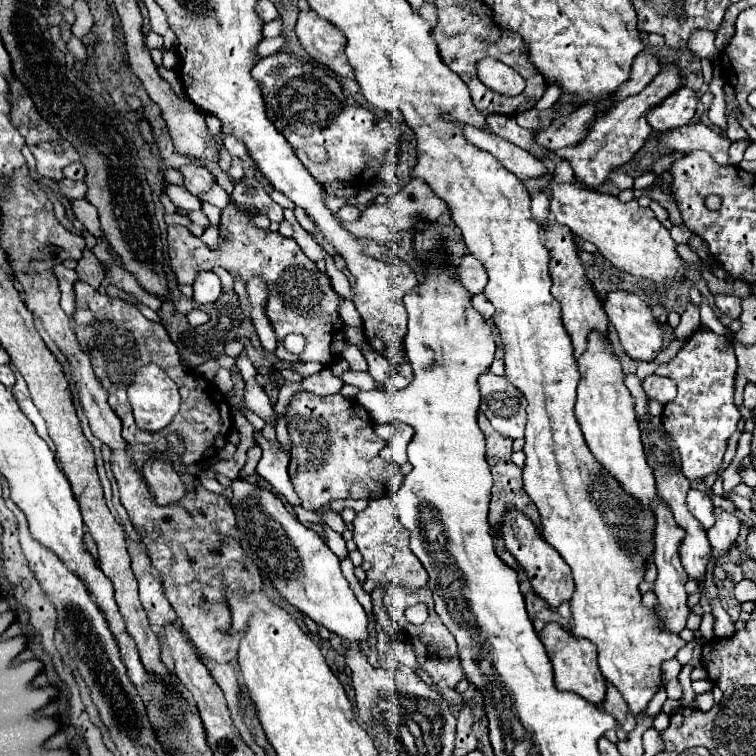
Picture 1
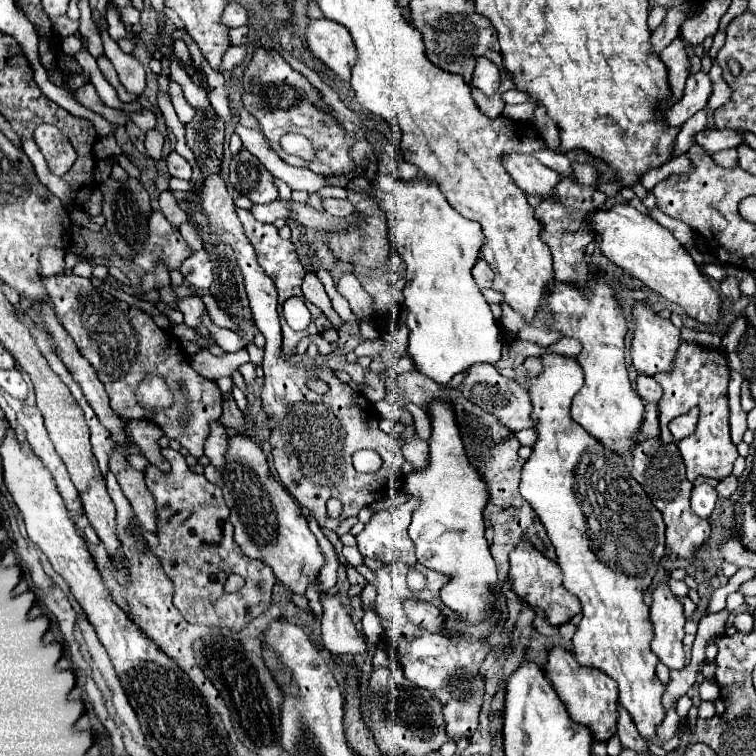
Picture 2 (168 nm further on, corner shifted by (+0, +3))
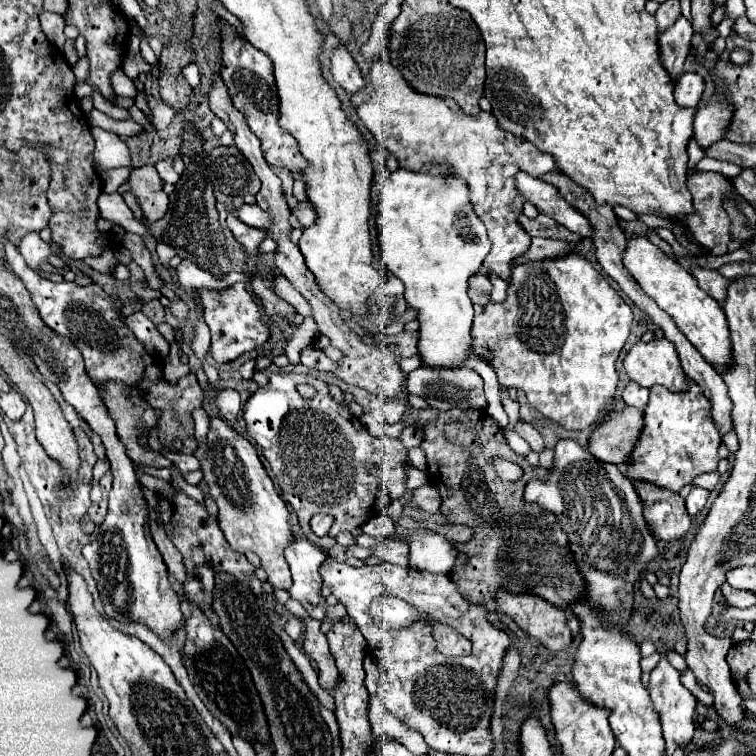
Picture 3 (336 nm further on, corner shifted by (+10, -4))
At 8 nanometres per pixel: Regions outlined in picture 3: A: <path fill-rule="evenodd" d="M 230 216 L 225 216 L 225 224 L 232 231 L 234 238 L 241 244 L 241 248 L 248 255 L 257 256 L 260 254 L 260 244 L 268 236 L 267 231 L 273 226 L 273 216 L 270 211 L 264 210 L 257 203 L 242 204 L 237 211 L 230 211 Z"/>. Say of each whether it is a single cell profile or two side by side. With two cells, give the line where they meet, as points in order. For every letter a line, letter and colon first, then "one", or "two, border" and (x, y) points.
A: two, border (235, 211), (236, 216), (245, 224), (266, 231)

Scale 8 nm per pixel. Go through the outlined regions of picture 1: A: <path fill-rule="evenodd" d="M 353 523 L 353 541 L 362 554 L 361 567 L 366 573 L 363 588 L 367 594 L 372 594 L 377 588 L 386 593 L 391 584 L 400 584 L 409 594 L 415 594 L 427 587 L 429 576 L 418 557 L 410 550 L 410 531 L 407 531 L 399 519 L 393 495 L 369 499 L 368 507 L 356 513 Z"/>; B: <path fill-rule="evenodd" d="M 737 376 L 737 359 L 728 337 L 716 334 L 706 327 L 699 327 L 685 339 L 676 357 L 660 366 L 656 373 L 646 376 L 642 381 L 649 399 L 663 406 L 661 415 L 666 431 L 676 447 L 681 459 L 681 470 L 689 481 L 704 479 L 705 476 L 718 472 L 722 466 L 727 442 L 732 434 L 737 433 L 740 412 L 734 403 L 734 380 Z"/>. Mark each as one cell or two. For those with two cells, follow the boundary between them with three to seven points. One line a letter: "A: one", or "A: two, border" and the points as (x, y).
A: one
B: two, border (654, 373), (669, 377), (676, 386), (676, 395), (663, 406)

